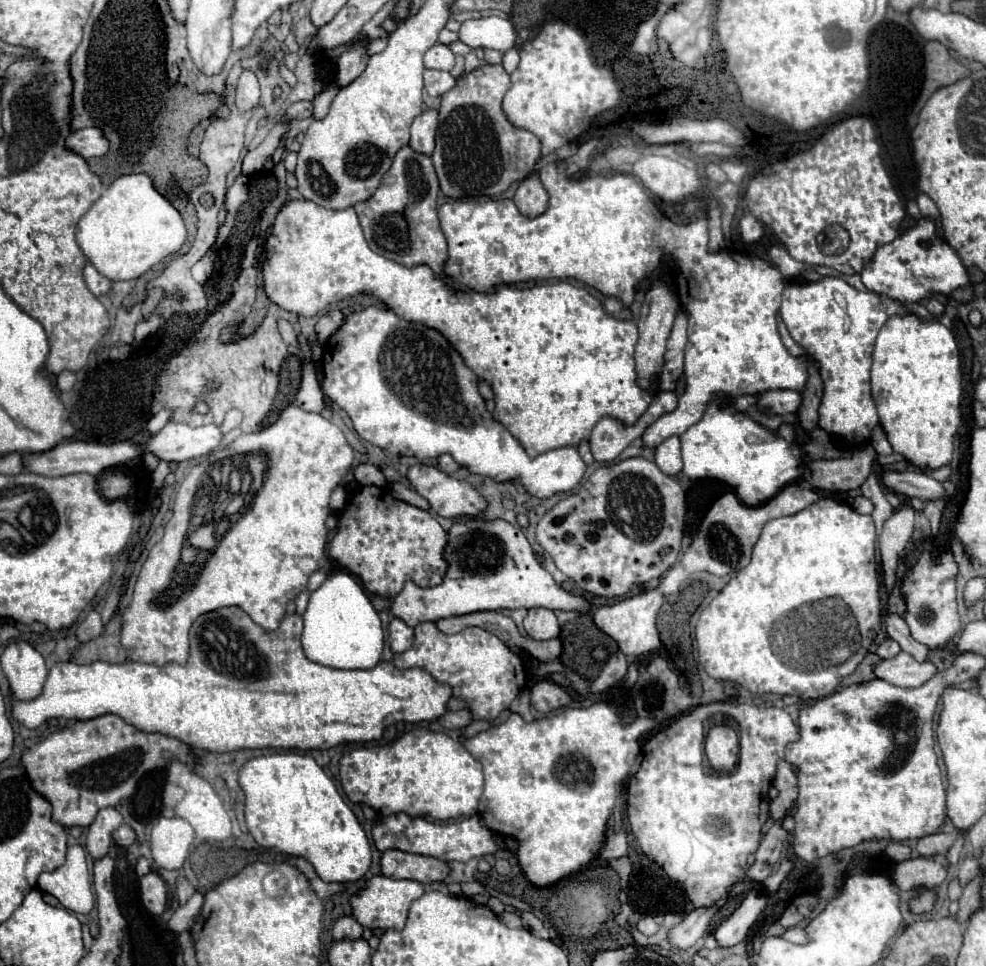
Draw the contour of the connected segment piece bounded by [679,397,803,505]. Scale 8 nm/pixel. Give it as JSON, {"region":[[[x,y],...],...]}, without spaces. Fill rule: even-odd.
{"region":[[[719,397],[715,403],[711,403],[703,419],[691,425],[679,437],[683,453],[683,475],[689,479],[709,477],[725,481],[735,489],[745,505],[761,505],[803,473],[801,451],[797,445],[789,445],[785,439],[771,435],[749,417],[733,411],[733,407],[721,411],[719,403],[729,403],[729,399]]]}

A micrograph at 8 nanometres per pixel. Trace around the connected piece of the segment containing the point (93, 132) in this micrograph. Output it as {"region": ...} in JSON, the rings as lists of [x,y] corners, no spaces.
{"region":[[[89,127],[89,129],[73,131],[67,137],[67,147],[85,159],[91,159],[91,157],[105,155],[109,151],[109,141],[99,127]]]}

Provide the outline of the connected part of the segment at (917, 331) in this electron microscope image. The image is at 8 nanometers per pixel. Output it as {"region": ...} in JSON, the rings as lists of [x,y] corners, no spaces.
{"region":[[[893,315],[881,327],[875,351],[873,351],[873,367],[871,367],[871,393],[877,403],[879,423],[893,447],[899,455],[903,455],[915,469],[939,469],[953,459],[953,441],[961,429],[961,363],[959,349],[951,331],[939,321],[921,321],[917,315]]]}

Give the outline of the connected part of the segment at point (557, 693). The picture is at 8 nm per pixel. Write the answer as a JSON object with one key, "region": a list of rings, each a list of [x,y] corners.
{"region":[[[539,681],[531,687],[531,705],[539,713],[549,713],[549,711],[565,707],[569,703],[571,703],[571,697],[567,695],[567,691],[555,683]]]}

